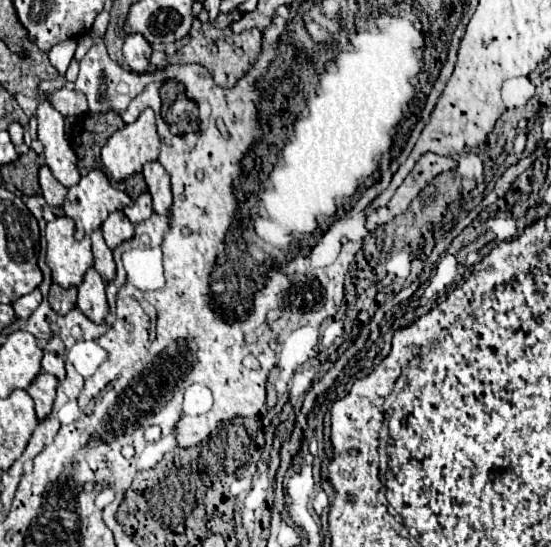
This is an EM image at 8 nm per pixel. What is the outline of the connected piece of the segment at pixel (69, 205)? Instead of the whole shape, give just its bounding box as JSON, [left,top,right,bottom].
[63,169,131,239]

